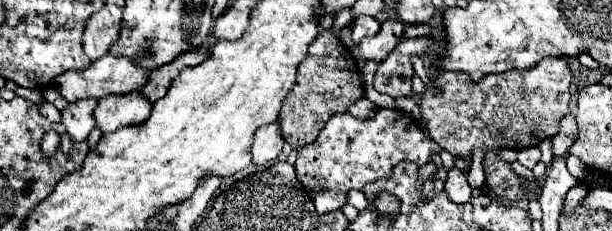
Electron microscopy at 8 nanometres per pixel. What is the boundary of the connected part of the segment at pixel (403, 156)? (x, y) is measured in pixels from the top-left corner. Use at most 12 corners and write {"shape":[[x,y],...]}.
{"shape":[[406,112],[332,116],[294,168],[316,212],[442,148]]}

